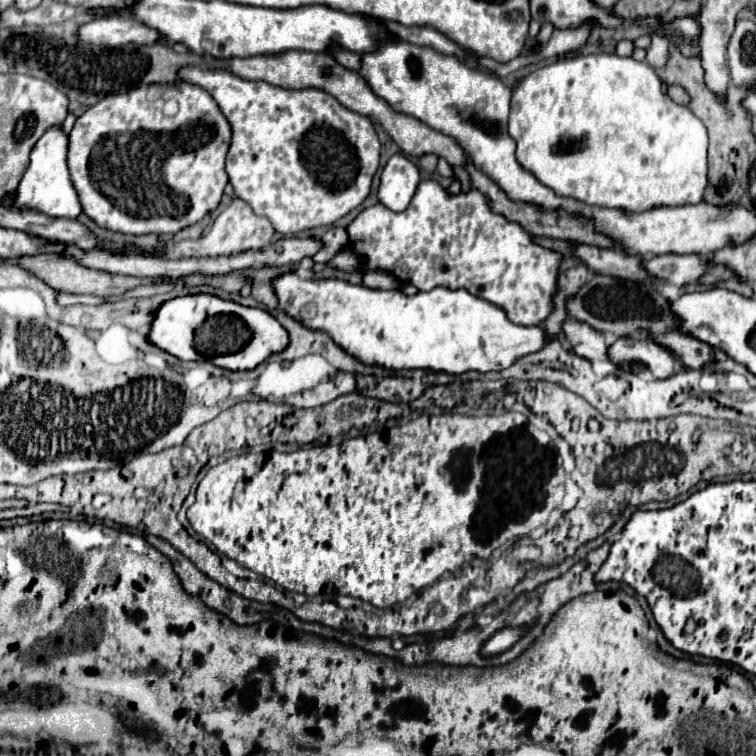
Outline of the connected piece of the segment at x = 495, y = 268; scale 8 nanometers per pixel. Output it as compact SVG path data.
M427 179L421 181L407 211L393 213L377 203L361 211L347 231L351 249L367 257L369 271L379 269L393 273L403 283L413 283L419 291L431 291L435 287L467 289L475 297L505 309L507 317L517 325L539 325L553 309L551 295L557 289L559 255L535 245L521 225L507 221L499 213L493 213L487 205L487 197L475 189L469 193L449 195L437 181Z

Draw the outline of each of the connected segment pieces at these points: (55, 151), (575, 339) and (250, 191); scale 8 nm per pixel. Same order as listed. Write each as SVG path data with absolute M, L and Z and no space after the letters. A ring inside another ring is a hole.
M51 127L31 151L31 163L19 183L15 195L17 209L35 209L49 217L67 217L75 219L81 213L81 203L77 191L71 183L69 167L67 167L67 135L61 127Z
M565 321L563 327L563 337L569 343L569 349L585 359L601 359L607 361L607 339L603 333L595 331L591 325L587 323L579 323L579 321Z
M185 67L185 69L179 71L179 75L181 75L183 81L195 83L195 85L207 89L211 93L211 97L217 101L217 105L221 107L227 121L231 123L233 141L231 141L231 147L229 147L229 153L227 153L227 175L229 175L229 183L233 187L233 195L243 199L253 209L253 213L257 213L261 217L267 217L275 231L279 231L283 235L295 235L295 233L301 233L301 231L307 231L307 229L313 229L313 227L319 227L319 225L333 225L337 219L347 215L351 209L359 207L365 201L365 197L369 195L371 177L375 175L375 171L379 167L379 139L377 139L377 133L375 133L373 123L371 123L369 117L353 113L351 109L345 109L335 97L329 97L329 93L319 91L319 89L293 91L293 89L283 89L283 87L269 85L265 81L247 81L247 79L241 79L241 77L237 77L229 71L203 71L199 67Z

